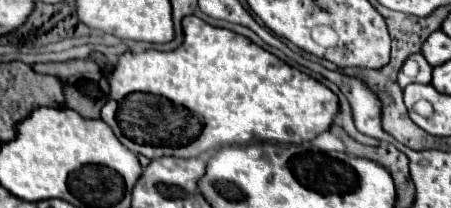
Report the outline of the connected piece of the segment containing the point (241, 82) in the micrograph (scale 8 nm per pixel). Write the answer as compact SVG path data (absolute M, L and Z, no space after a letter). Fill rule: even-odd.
M186 16L182 30L184 42L180 48L172 52L124 52L110 74L110 98L100 118L134 154L142 154L150 160L162 156L192 158L226 144L248 144L252 138L272 144L300 144L330 128L332 116L338 112L338 98L318 80L284 64L248 38L224 28L214 28L196 16ZM166 100L184 108L166 108Z

